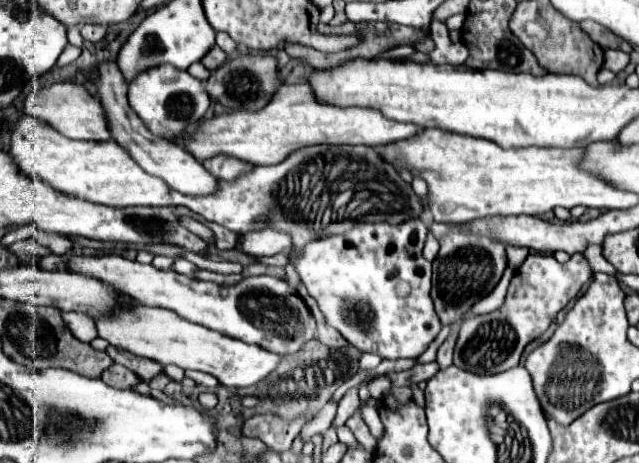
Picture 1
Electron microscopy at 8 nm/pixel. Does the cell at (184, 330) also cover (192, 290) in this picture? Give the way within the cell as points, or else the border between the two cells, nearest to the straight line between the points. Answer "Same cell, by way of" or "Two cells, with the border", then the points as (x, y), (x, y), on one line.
Two cells, with the border (149, 307), (169, 309), (169, 311), (177, 313), (179, 317), (191, 321), (191, 323), (207, 327), (207, 329), (212, 329), (224, 335)

